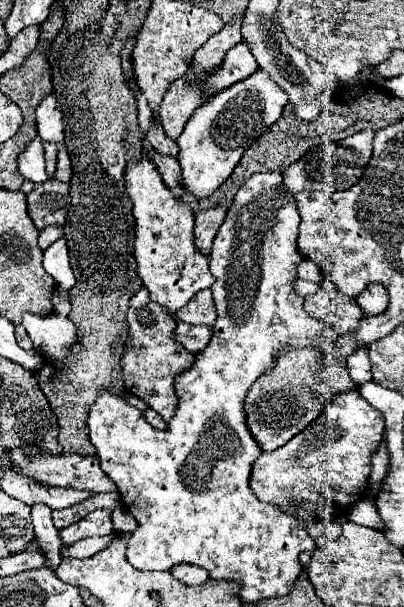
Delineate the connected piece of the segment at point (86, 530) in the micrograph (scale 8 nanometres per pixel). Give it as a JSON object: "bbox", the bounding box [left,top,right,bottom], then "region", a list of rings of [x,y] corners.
{"bbox":[59,509,113,545],"region":[[[99,509],[99,511],[91,511],[81,521],[77,521],[77,523],[61,529],[59,537],[61,537],[61,541],[64,544],[72,545],[85,537],[105,536],[109,535],[109,533],[113,533],[111,511]]]}

